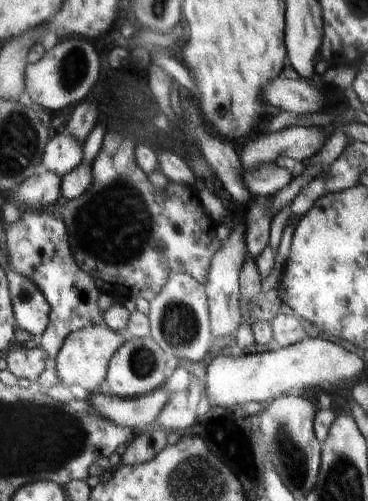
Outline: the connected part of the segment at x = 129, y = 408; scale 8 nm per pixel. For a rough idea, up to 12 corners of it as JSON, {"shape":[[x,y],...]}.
{"shape":[[164,387],[134,398],[88,396],[103,417],[146,430],[169,404]]}

